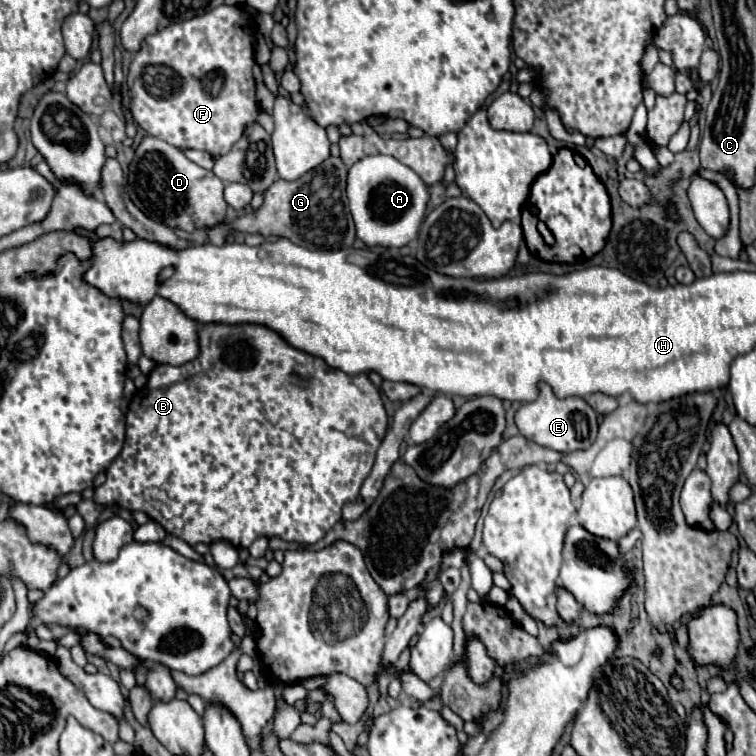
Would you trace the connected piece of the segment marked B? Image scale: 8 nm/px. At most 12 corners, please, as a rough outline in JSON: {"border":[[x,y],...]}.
{"border":[[265,325],[157,365],[95,503],[313,545],[379,389]]}

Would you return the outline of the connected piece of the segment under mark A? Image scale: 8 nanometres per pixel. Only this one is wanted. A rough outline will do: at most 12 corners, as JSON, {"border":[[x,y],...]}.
{"border":[[395,157],[349,167],[347,199],[365,245],[419,233],[429,187]]}

